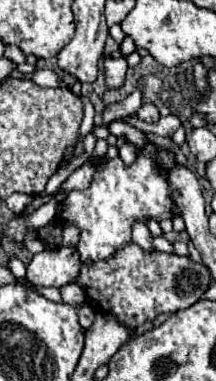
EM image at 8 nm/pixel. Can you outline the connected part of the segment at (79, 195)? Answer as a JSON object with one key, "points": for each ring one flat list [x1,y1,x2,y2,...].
{"points":[[143,146,139,150,135,162,125,166,123,160,111,158,105,164,97,166,95,176,85,190,69,190,61,202,57,218,63,226,77,226,79,228,79,244,77,252,83,264,91,262,105,262,115,250,129,246,131,230,135,222,147,224,149,220,173,220,179,214,171,190,169,190,169,172,177,166,175,154,165,146]]}

